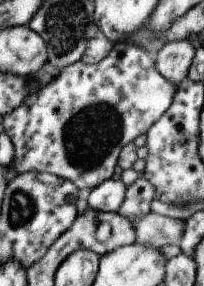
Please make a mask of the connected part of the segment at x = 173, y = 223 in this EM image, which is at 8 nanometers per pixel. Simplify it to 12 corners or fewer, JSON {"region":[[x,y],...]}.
{"region":[[147,213],[129,221],[144,247],[177,245],[180,219]]}

